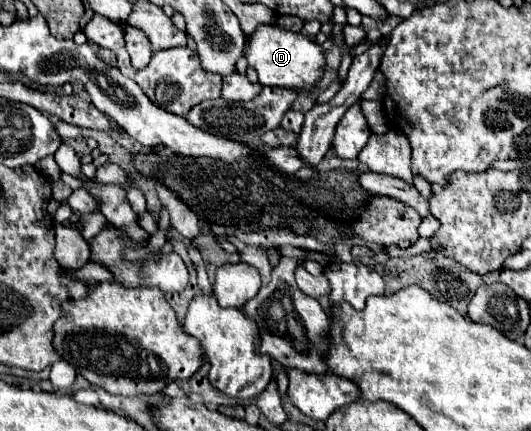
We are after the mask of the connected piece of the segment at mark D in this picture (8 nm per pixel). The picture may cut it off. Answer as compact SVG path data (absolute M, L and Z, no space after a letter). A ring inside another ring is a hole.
M274 24L258 26L246 40L244 48L248 66L258 72L258 80L262 86L280 86L280 88L296 88L310 90L316 84L324 70L324 52L310 38L284 30Z

